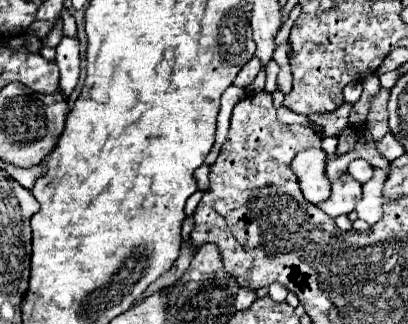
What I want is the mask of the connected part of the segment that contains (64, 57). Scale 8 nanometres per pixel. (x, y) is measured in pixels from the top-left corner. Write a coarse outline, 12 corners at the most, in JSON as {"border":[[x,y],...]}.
{"border":[[62,36],[56,46],[60,92],[70,96],[80,74],[80,42]]}

